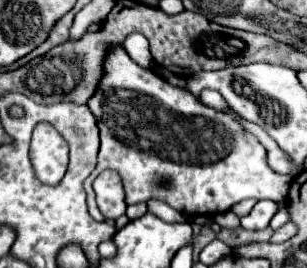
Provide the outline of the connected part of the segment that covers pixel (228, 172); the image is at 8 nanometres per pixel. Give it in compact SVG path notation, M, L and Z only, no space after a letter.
M121 44L107 48L107 54L103 58L103 76L93 96L89 98L87 106L97 120L99 138L101 138L97 168L93 176L85 180L87 208L91 218L97 222L99 222L99 208L93 202L91 184L107 168L115 170L121 176L127 204L139 204L155 196L159 192L157 178L167 176L169 178L167 204L185 216L195 216L195 214L213 216L229 210L233 204L247 198L275 200L275 202L287 198L287 186L291 184L291 176L275 174L267 166L265 148L257 142L255 136L245 132L229 114L201 104L191 92L171 86L151 68L143 68L137 62L133 62Z

